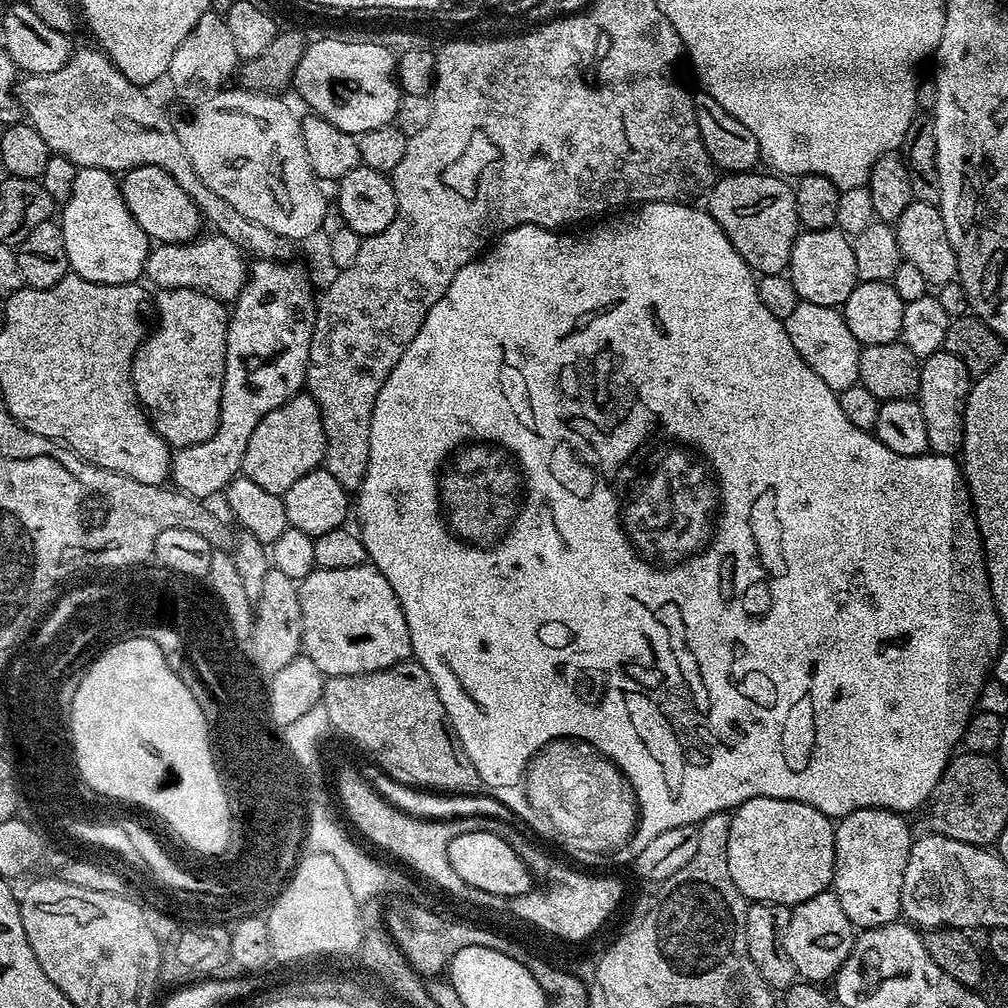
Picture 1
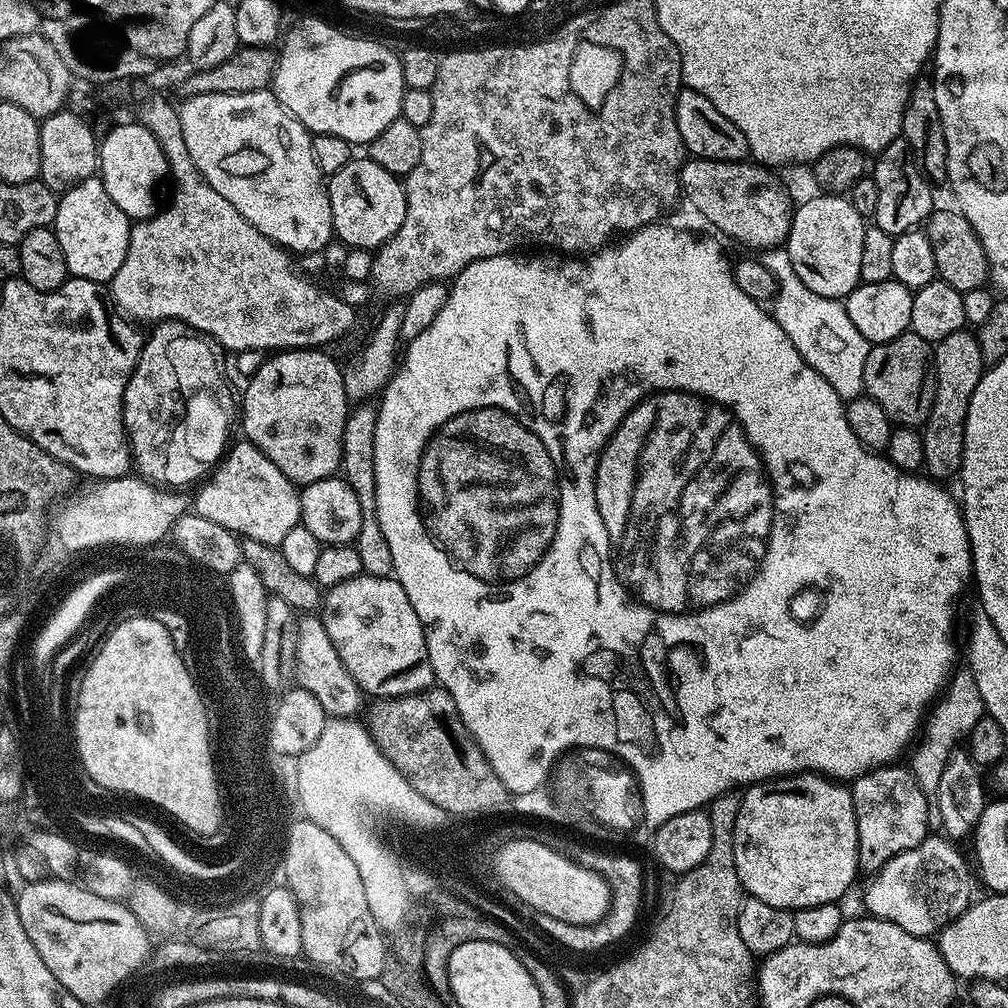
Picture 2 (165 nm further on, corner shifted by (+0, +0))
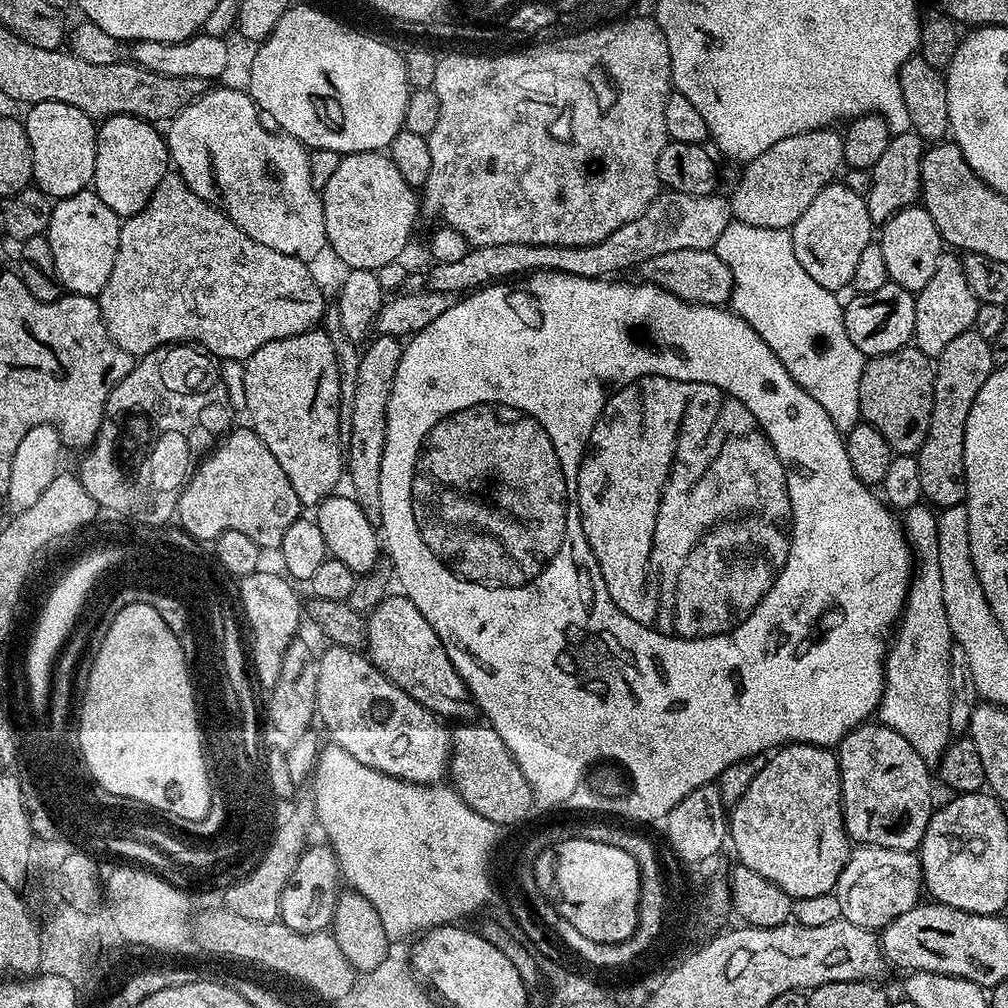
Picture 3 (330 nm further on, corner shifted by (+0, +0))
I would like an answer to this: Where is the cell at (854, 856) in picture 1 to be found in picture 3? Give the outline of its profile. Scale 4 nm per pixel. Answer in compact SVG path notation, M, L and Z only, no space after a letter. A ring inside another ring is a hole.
M865 722L859 728L853 728L838 745L838 759L840 762L840 803L844 806L844 829L848 831L849 837L857 845L871 846L873 848L889 848L890 850L902 850L903 852L916 852L919 849L922 838L926 834L926 826L930 822L934 811L932 804L932 780L928 777L930 765L918 756L917 750L902 735L896 733L892 728L881 722Z

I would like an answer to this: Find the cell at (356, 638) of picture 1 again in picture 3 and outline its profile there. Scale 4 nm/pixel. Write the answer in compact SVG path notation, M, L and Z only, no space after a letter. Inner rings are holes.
M389 594L367 613L366 655L372 665L394 682L410 698L417 700L441 718L452 722L468 722L478 709L467 686L450 662L434 626L422 618L422 610L403 594Z

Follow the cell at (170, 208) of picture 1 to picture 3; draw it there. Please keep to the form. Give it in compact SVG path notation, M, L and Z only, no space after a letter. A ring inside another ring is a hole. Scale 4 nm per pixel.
M111 116L109 120L99 125L96 133L96 165L92 184L98 198L114 210L114 214L127 218L138 214L146 206L146 202L154 194L158 182L162 182L165 172L170 168L168 146L163 135L155 132L153 125L146 120L139 120L133 116Z

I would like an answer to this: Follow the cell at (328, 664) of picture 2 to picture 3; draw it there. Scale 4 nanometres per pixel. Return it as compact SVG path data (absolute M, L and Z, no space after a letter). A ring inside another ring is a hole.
M332 644L324 653L319 653L318 659L315 661L316 665L316 716L324 723L324 728L329 732L331 743L338 745L342 750L346 750L346 754L354 754L354 758L358 758L358 762L362 762L366 766L370 766L374 770L378 770L387 776L396 776L400 780L405 780L411 784L431 784L433 786L441 783L440 779L445 779L448 771L448 757L452 755L452 737L449 729L444 729L445 721L436 713L431 712L429 708L424 708L414 698L410 698L401 688L394 686L394 682L390 682L388 676L382 675L375 666L372 665L371 660L363 651L355 648L344 648L340 644Z

